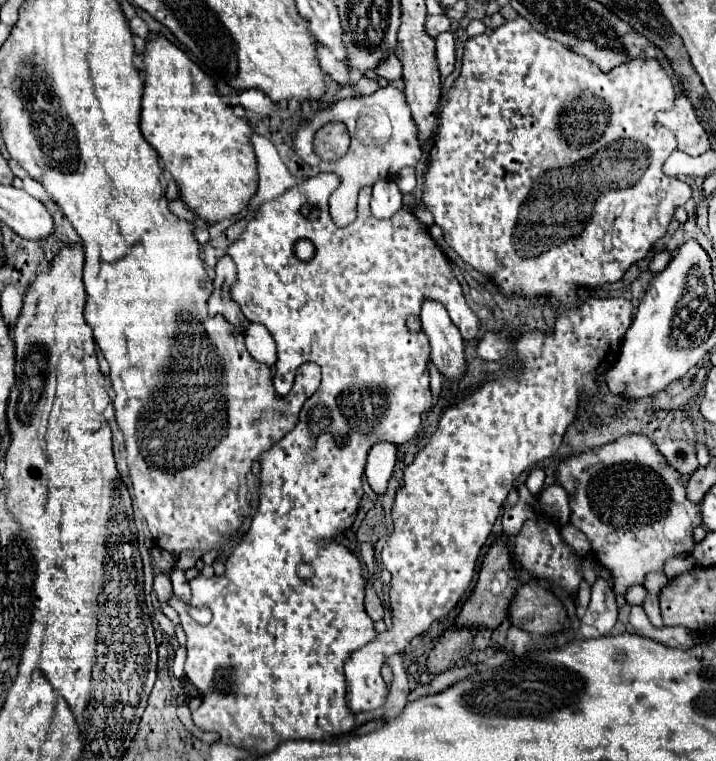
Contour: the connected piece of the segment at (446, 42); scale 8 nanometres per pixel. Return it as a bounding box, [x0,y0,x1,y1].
[435,32,455,76]

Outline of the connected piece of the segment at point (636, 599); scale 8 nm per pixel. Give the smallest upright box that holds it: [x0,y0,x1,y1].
[625,586,645,604]

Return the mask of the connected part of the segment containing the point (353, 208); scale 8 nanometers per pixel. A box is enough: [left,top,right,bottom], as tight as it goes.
[293,84,423,226]

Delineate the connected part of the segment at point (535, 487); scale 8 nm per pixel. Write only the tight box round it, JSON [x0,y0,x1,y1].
[525,468,545,496]

